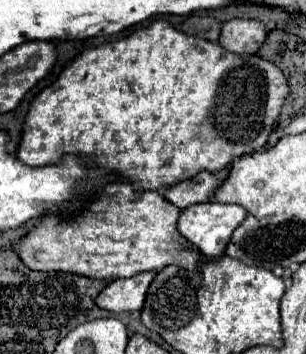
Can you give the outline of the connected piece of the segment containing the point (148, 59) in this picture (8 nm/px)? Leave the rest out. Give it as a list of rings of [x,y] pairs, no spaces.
[[[154,20],[148,26],[136,28],[132,34],[118,38],[118,40],[110,40],[106,44],[100,44],[96,48],[88,48],[84,50],[78,58],[74,58],[64,72],[50,84],[46,86],[30,104],[30,112],[24,124],[24,134],[22,134],[22,142],[18,146],[16,156],[28,164],[28,166],[42,166],[42,164],[56,164],[62,154],[80,154],[80,156],[90,156],[96,160],[96,164],[100,168],[108,168],[108,170],[116,170],[120,172],[124,178],[132,180],[132,184],[138,190],[158,190],[158,186],[172,186],[180,180],[192,178],[196,176],[200,170],[208,170],[208,172],[218,172],[222,170],[226,164],[232,164],[232,160],[248,154],[248,152],[256,152],[260,148],[264,148],[268,144],[268,136],[274,128],[274,122],[280,114],[282,102],[288,96],[288,80],[284,80],[284,74],[278,66],[274,66],[272,62],[260,58],[260,56],[250,56],[250,54],[234,54],[230,50],[224,50],[218,42],[210,42],[198,36],[188,36],[180,30],[176,30],[170,22],[166,20]]]

